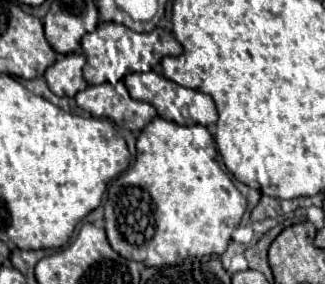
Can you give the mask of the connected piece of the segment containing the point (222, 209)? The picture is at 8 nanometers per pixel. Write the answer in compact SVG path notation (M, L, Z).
M154 117L154 121L150 121L150 125L140 133L136 149L138 157L134 167L116 177L108 187L104 221L112 249L126 259L144 263L146 267L176 265L186 257L222 255L232 239L232 231L240 225L246 211L246 199L220 167L218 151L208 129L204 125L184 127Z

